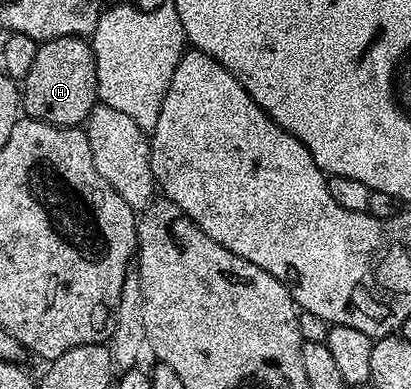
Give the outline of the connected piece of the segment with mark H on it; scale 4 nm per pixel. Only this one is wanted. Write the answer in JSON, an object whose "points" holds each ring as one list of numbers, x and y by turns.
{"points":[[57,35,54,39,39,42,32,69,20,83,21,110,29,118,50,123,54,127,76,127,85,124,90,110,98,103,98,82,94,48,81,35]]}

